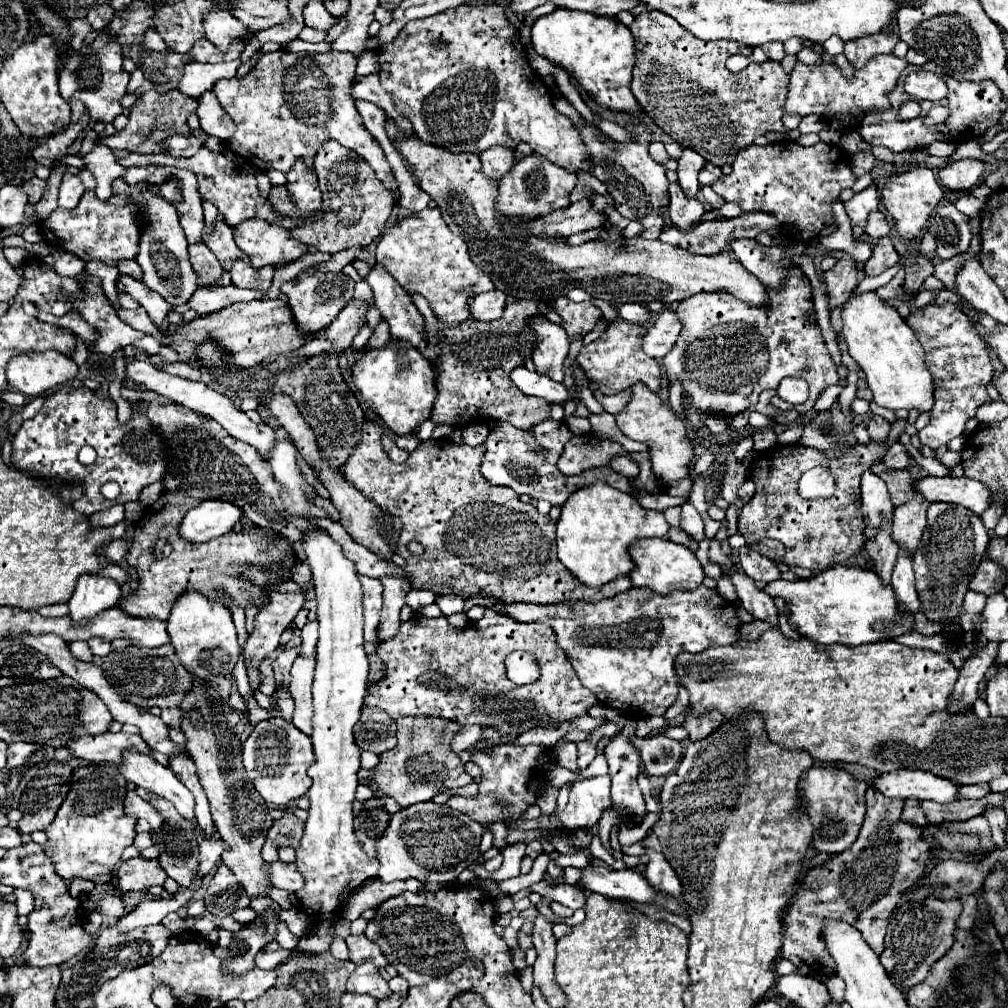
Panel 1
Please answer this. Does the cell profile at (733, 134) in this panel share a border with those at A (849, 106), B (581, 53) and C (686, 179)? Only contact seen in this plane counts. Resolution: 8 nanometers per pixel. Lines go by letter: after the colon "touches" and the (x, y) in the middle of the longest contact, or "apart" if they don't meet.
A: touches (787, 94)
B: touches (632, 69)
C: touches (697, 153)

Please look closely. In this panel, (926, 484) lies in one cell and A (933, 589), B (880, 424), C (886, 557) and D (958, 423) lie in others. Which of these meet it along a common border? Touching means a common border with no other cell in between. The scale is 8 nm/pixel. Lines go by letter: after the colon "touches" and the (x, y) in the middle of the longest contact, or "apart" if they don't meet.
A: touches (959, 504)
B: apart
C: apart
D: apart

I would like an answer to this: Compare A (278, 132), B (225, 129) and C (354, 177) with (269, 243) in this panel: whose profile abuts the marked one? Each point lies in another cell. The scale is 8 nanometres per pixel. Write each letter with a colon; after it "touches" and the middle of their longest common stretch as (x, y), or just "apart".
A: apart
B: apart
C: touches (294, 238)

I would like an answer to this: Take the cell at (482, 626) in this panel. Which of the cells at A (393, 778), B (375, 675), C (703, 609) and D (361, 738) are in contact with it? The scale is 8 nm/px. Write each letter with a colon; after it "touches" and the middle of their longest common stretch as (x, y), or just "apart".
A: touches (431, 716)
B: touches (384, 670)
C: touches (563, 652)
D: touches (381, 709)

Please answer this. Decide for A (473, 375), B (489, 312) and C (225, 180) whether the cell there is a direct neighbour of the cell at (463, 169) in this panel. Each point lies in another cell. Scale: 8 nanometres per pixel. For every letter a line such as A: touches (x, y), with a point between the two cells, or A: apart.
A: touches (524, 298)
B: touches (501, 292)
C: apart

